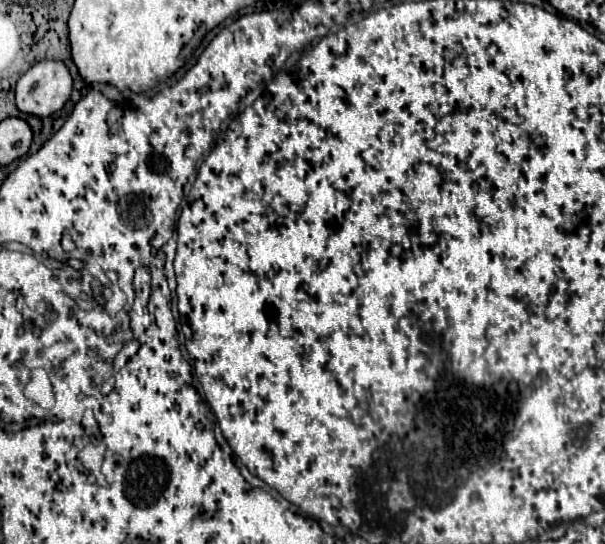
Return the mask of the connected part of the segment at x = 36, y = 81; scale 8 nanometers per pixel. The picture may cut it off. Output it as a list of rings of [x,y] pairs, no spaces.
[[[43,59],[35,63],[17,83],[17,107],[37,117],[57,113],[69,99],[73,77],[63,61]]]

